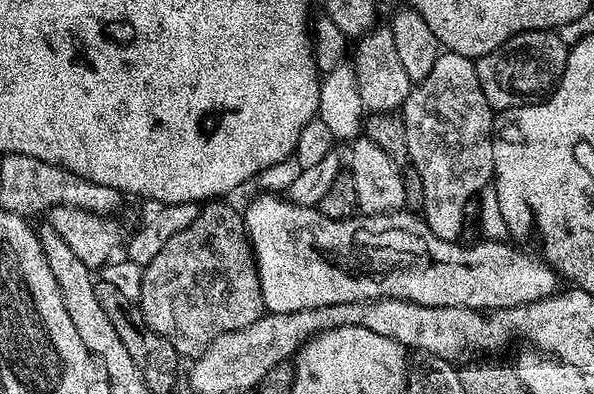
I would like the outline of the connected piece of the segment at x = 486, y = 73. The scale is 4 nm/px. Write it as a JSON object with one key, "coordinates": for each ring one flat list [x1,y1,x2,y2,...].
{"coordinates":[[528,30,508,38,496,50,477,57,476,74,480,78,480,90,488,98,490,107,499,113,510,108,537,101,554,91,566,69,568,44,554,30]]}

